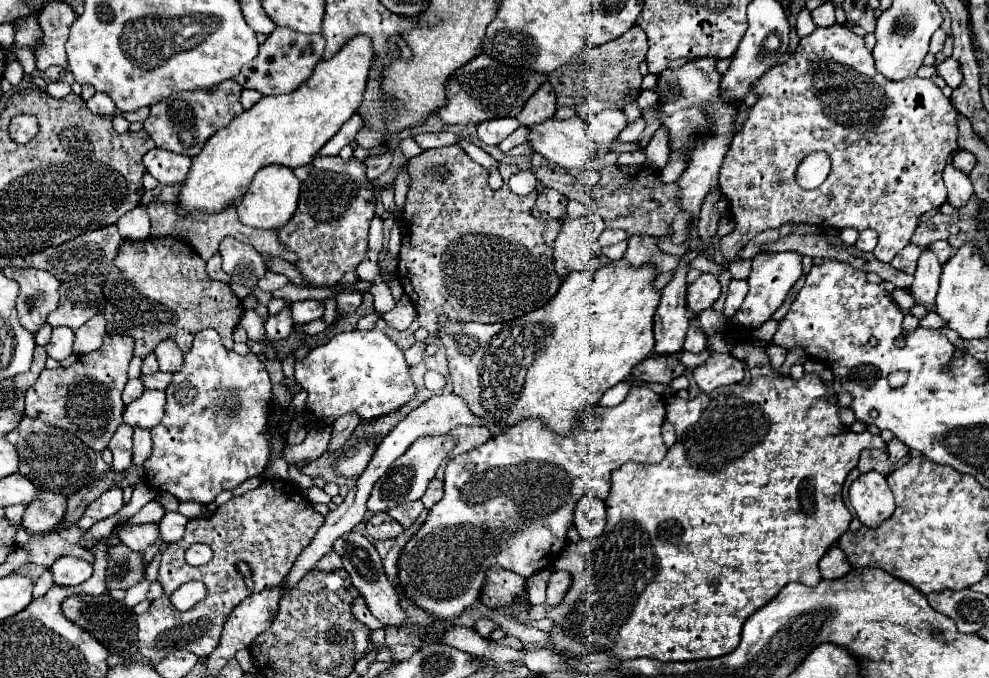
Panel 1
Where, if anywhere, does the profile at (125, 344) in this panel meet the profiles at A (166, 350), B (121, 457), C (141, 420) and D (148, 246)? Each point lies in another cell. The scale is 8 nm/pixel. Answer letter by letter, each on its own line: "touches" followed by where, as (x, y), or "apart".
A: apart
B: touches (113, 434)
C: touches (122, 414)
D: touches (127, 335)

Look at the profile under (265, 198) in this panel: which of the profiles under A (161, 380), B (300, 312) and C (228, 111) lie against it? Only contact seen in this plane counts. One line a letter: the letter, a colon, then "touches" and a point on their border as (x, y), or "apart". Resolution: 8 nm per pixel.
A: apart
B: apart
C: apart

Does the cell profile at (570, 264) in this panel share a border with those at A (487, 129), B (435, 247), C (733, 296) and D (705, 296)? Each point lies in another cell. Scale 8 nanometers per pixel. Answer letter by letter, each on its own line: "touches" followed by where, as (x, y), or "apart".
A: apart
B: touches (553, 252)
C: apart
D: apart

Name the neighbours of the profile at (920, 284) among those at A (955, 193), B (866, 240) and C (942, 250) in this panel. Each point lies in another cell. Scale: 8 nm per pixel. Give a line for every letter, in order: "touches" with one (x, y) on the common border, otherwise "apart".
A: apart
B: apart
C: touches (936, 256)

